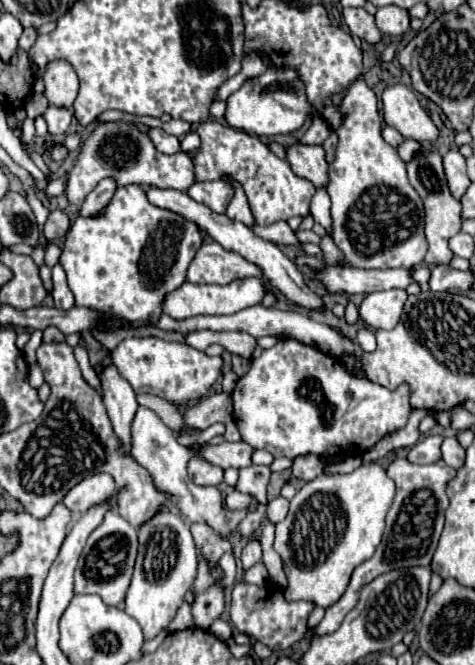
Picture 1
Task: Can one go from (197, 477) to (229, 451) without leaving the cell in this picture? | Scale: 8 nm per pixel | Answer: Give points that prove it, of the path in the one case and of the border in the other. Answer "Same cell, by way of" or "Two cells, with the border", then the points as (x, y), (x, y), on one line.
Two cells, with the border (196, 454), (200, 458), (206, 460), (206, 462), (209, 462), (214, 466), (223, 468), (224, 470)

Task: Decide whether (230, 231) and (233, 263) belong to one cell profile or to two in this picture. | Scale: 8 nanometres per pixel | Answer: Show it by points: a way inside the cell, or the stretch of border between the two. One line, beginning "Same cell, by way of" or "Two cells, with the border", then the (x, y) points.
Two cells, with the border (214, 241), (221, 244), (222, 248), (236, 252), (236, 254), (244, 256), (246, 260), (260, 266), (264, 273), (264, 280)

